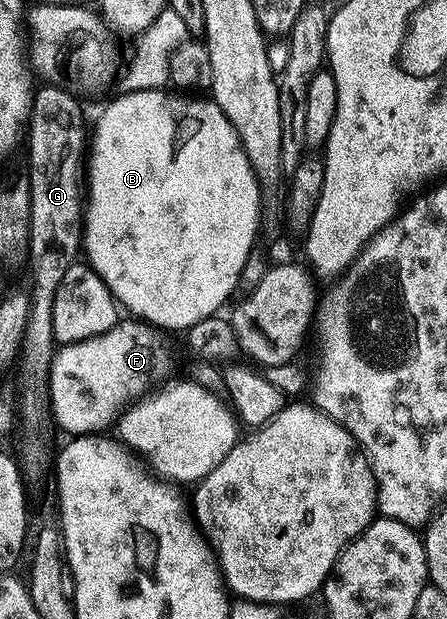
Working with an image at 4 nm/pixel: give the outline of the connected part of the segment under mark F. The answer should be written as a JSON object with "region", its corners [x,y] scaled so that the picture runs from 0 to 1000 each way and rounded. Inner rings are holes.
{"region":[[[273,515],[219,543],[132,559],[112,595],[112,659],[123,688],[159,704],[239,698],[282,661],[374,614],[380,564],[360,543],[369,544],[324,519]]]}

